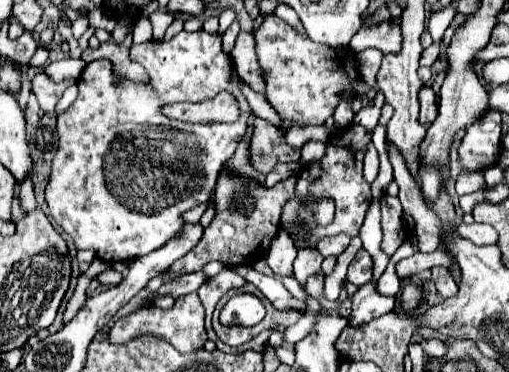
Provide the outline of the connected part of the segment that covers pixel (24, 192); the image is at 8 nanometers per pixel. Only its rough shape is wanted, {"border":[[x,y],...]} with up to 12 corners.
{"border":[[31,181],[19,185],[21,205],[25,213],[35,209],[35,193]]}

